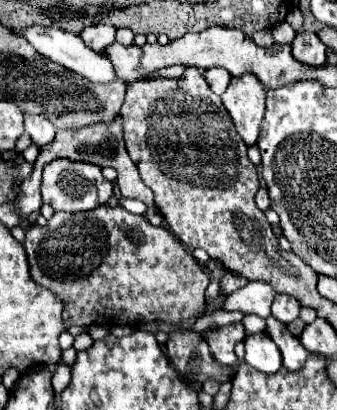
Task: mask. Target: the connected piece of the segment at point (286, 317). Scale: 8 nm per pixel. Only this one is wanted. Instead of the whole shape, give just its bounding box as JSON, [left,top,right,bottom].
[273,294,301,324]

